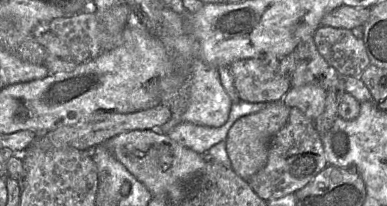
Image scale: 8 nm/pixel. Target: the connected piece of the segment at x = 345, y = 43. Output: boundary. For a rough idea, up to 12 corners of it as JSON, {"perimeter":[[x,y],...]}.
{"perimeter":[[321,25],[313,39],[341,77],[371,64],[363,38]]}

